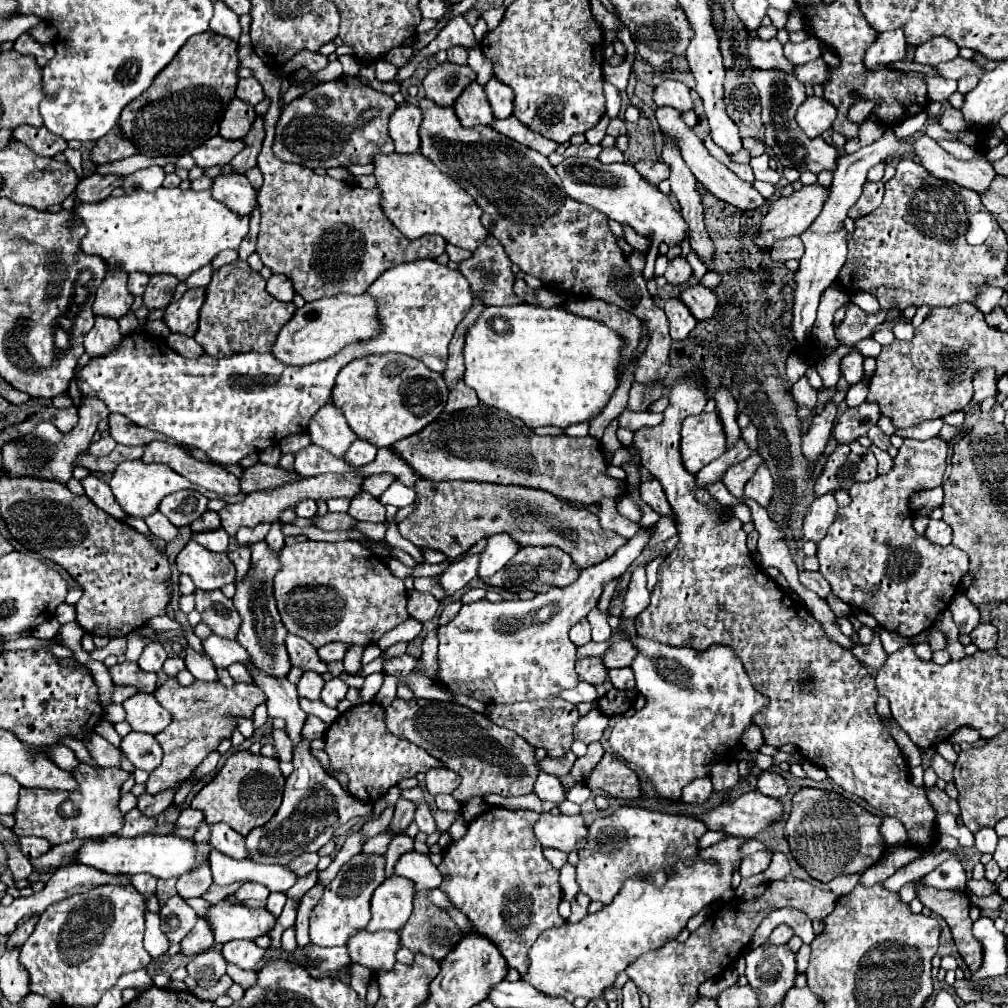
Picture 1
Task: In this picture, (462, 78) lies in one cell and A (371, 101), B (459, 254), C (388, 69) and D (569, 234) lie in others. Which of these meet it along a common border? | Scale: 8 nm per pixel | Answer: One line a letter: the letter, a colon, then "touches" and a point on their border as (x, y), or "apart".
A: apart
B: apart
C: apart
D: touches (436, 103)

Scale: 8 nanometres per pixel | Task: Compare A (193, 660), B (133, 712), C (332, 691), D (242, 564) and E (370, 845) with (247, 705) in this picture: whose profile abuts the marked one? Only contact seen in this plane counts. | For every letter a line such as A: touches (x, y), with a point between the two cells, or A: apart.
A: touches (206, 681)
B: touches (165, 709)
C: apart
D: apart
E: apart

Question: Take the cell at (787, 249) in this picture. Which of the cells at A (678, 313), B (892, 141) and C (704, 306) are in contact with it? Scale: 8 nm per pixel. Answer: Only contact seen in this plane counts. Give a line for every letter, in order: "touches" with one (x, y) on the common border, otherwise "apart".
A: apart
B: touches (804, 247)
C: apart

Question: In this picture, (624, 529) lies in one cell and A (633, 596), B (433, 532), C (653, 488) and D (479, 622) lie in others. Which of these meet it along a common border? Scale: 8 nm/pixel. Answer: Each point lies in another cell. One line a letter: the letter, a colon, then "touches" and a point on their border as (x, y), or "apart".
A: apart
B: touches (609, 530)
C: apart
D: touches (635, 532)

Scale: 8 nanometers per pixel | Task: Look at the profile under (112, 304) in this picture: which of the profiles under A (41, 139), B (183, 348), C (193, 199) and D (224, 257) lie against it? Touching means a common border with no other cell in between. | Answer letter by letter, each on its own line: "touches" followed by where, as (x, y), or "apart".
A: apart
B: apart
C: touches (120, 268)
D: apart

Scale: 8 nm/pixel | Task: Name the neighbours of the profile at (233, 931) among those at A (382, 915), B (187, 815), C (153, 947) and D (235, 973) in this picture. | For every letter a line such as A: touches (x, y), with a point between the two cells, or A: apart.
A: apart
B: apart
C: apart
D: apart

